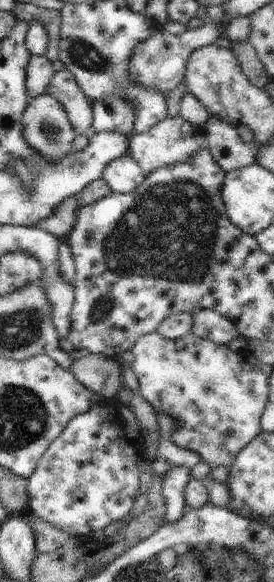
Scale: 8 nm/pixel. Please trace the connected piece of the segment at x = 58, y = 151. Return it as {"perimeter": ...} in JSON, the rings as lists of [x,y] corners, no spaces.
{"perimeter":[[[44,92],[33,98],[24,109],[21,121],[24,126],[22,130],[24,142],[28,142],[28,146],[36,150],[36,154],[46,156],[50,162],[56,162],[72,152],[74,138],[77,134],[68,120],[64,106],[56,100],[55,96]]]}

